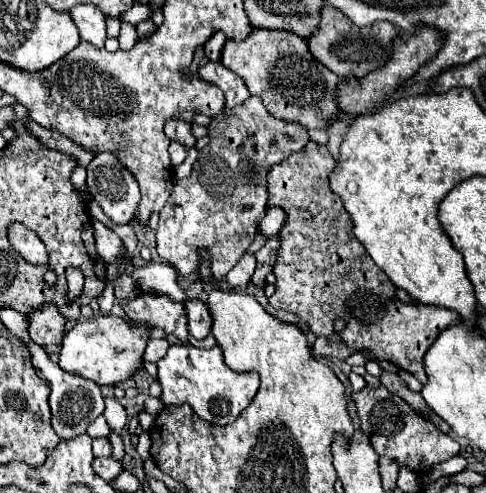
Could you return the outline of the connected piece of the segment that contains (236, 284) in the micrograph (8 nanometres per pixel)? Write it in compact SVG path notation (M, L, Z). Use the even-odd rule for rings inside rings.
M243 255L239 263L225 275L225 283L231 289L239 289L251 279L253 271L255 271L255 255Z

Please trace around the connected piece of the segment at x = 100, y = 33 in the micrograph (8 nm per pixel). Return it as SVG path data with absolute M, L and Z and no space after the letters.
M77 5L75 9L69 9L69 15L79 29L81 41L95 47L103 47L107 39L103 11L99 11L95 5Z

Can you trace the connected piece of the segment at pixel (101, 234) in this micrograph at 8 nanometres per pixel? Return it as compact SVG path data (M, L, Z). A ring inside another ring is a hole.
M93 221L93 229L95 229L95 247L97 247L97 253L101 255L101 259L105 263L117 261L117 257L123 251L123 241L119 239L119 235L113 233L101 221Z

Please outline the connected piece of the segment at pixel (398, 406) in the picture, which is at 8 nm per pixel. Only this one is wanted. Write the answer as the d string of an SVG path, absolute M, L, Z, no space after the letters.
M365 387L351 395L357 415L361 421L361 431L369 437L371 447L377 455L391 457L399 467L407 465L415 473L427 473L435 463L443 463L459 453L459 443L441 433L429 419L415 413L401 397L389 393L383 387Z

